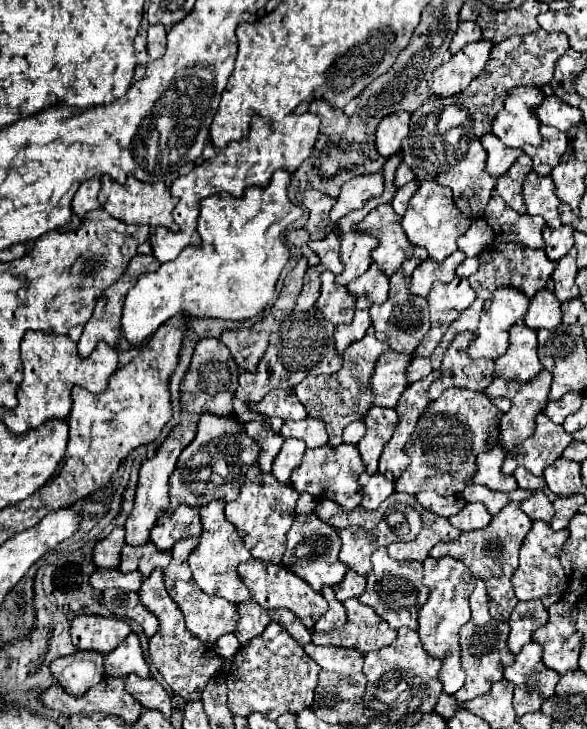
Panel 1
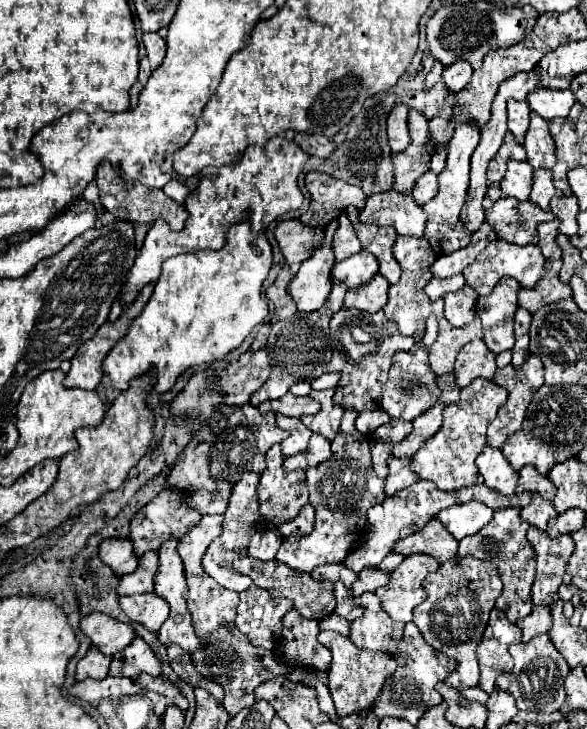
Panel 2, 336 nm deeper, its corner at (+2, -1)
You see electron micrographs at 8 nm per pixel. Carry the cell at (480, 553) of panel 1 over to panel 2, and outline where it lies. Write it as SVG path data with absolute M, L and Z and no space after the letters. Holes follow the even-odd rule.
M520 507L500 509L500 511L494 511L494 519L484 529L480 529L480 533L472 537L464 537L458 547L458 557L474 557L474 559L492 561L498 565L498 573L504 583L504 589L496 599L496 609L504 611L512 623L516 623L518 619L526 617L532 611L530 587L536 573L536 557L530 541L526 539L528 527L530 525L520 519Z

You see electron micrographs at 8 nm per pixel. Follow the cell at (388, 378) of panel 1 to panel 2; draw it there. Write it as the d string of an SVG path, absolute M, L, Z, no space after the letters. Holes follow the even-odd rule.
M416 343L410 351L398 351L392 357L392 369L390 369L390 379L386 381L382 389L382 409L392 417L392 419L404 419L412 421L426 409L430 409L440 395L440 389L436 387L436 375L432 373L428 365L428 349L422 343Z

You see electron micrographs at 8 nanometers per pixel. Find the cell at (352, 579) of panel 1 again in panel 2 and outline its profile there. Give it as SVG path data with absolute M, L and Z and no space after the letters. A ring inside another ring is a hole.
M362 569L358 573L358 579L356 583L352 585L352 595L358 597L366 591L376 591L378 587L386 585L390 581L390 573L384 573L380 569Z

